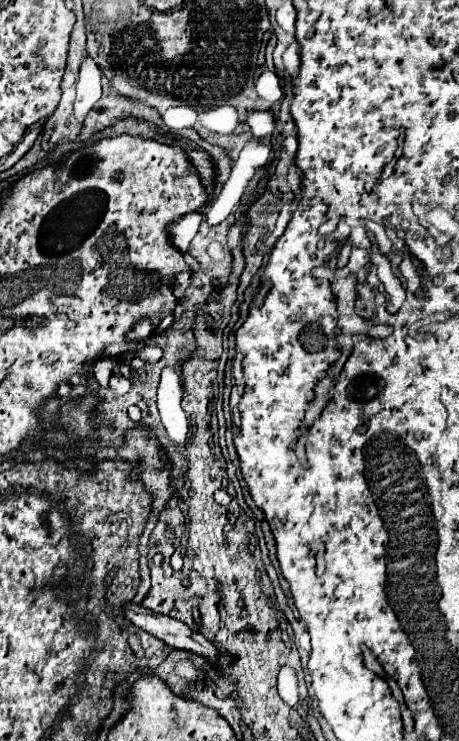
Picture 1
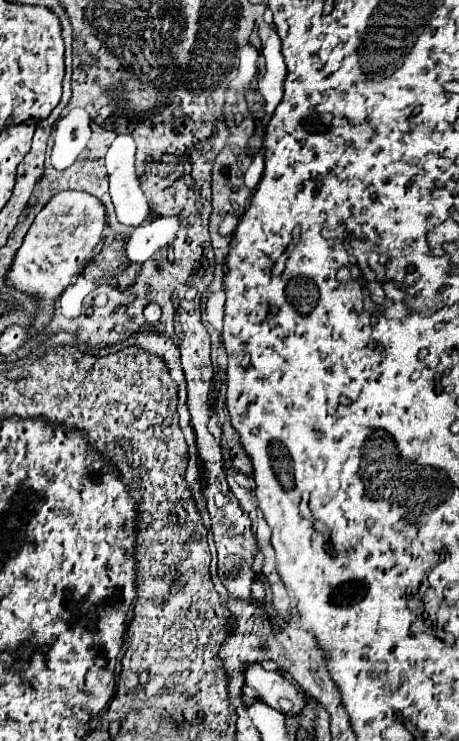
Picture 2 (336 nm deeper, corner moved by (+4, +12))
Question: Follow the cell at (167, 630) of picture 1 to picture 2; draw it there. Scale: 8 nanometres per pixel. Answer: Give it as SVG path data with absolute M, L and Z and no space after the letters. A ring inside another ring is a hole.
M252 662L242 674L244 674L246 686L258 690L260 700L270 704L272 708L278 708L280 698L288 698L296 706L296 712L300 712L300 708L304 706L304 692L296 690L278 670L268 672L258 662Z

